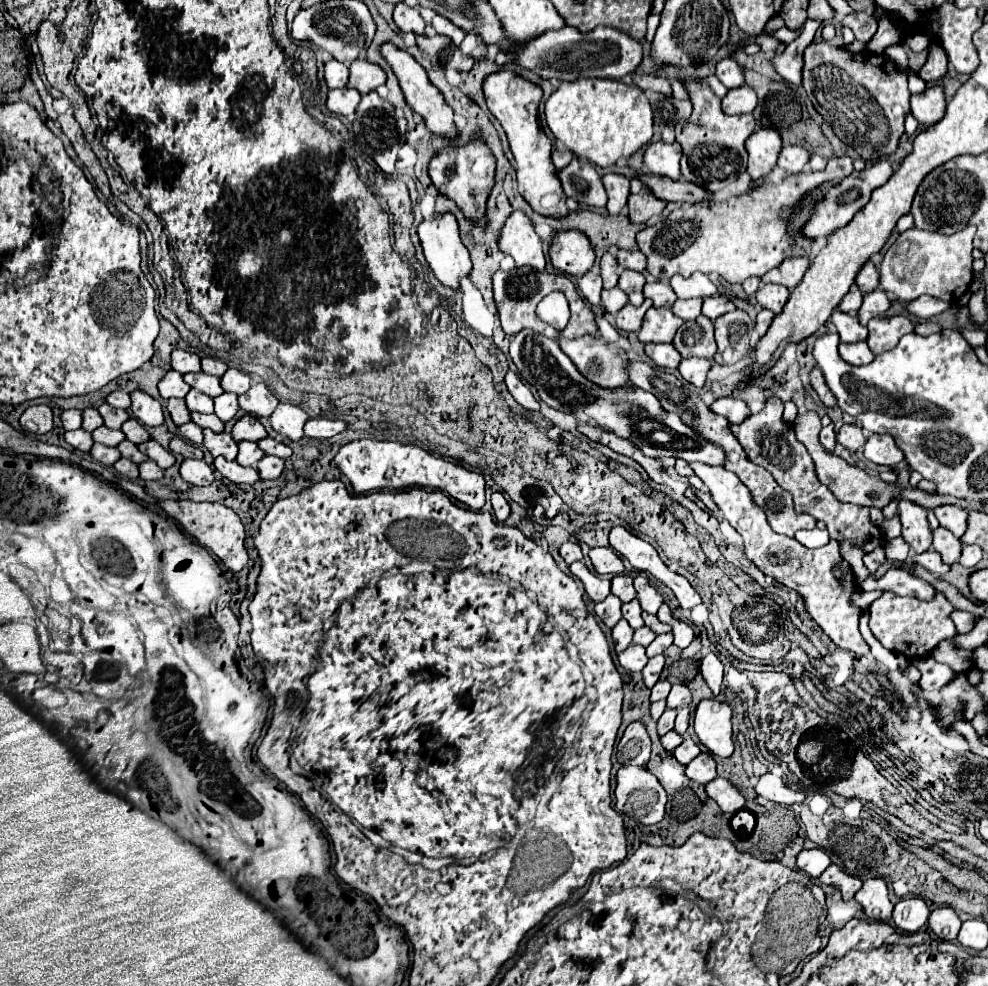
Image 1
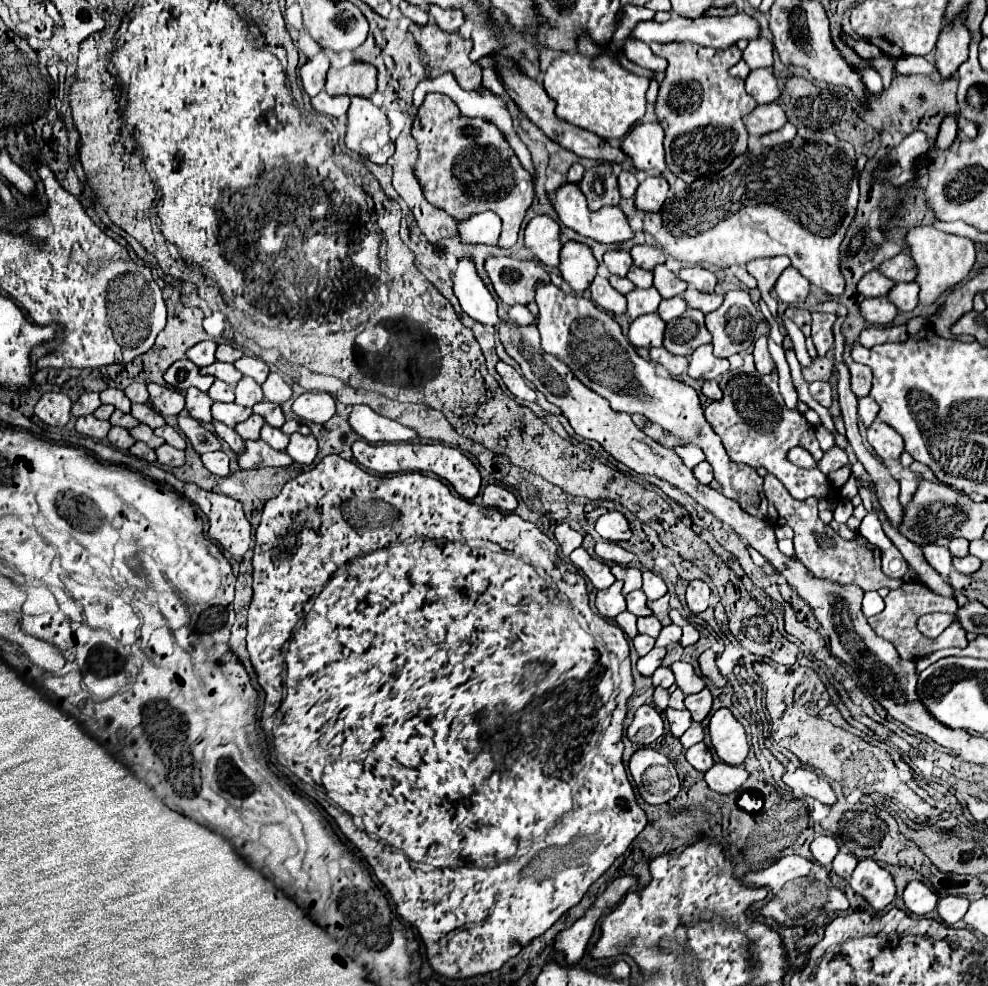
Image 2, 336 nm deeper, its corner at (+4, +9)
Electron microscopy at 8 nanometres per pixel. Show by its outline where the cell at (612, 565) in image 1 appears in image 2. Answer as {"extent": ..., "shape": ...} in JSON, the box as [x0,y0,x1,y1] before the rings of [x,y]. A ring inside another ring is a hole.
{"extent":[594,540,634,564],"shape":[[[600,540],[596,542],[594,546],[594,552],[598,558],[602,558],[604,562],[612,562],[612,564],[630,564],[634,554],[624,550],[622,546],[614,544],[614,542],[606,542],[606,540]]]}

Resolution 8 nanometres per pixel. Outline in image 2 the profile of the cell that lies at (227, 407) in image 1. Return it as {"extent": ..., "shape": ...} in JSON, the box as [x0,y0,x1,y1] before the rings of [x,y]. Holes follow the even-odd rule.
{"extent":[234,376,264,408],"shape":[[[246,376],[240,380],[240,384],[236,384],[234,392],[236,392],[236,404],[240,404],[240,406],[252,408],[252,406],[258,404],[260,400],[264,400],[262,386],[260,386],[256,380],[246,378]]]}

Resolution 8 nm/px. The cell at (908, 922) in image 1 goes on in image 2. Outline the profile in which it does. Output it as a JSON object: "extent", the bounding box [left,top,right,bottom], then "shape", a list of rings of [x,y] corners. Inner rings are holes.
{"extent":[904,880,938,916],"shape":[[[912,880],[904,890],[904,904],[910,912],[924,916],[936,908],[938,894],[930,890],[922,880]]]}

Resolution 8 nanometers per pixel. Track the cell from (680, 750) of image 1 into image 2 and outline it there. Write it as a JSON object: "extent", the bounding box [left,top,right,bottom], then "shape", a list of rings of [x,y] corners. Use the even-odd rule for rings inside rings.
{"extent":[680,722,704,748],"shape":[[[692,722],[692,726],[682,734],[680,742],[682,742],[682,746],[684,746],[684,748],[690,748],[692,744],[702,742],[702,738],[704,738],[704,728],[702,728],[702,724]]]}

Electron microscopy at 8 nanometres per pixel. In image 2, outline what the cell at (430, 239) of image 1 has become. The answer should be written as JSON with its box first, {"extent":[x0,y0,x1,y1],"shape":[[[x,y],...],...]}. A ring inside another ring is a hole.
{"extent":[452,258,500,328],"shape":[[[462,258],[458,262],[458,268],[452,280],[454,280],[454,294],[458,296],[462,310],[470,318],[478,320],[480,324],[494,328],[500,322],[496,314],[496,300],[486,290],[480,276],[476,274],[474,262],[468,258]]]}

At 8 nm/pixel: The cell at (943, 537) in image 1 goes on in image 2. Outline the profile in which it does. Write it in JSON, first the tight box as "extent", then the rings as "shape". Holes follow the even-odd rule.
{"extent":[950,538,968,558],"shape":[[[956,538],[956,540],[952,540],[950,542],[950,552],[952,552],[952,556],[958,556],[958,558],[962,558],[962,556],[966,556],[968,554],[968,540],[964,540],[964,538]]]}

